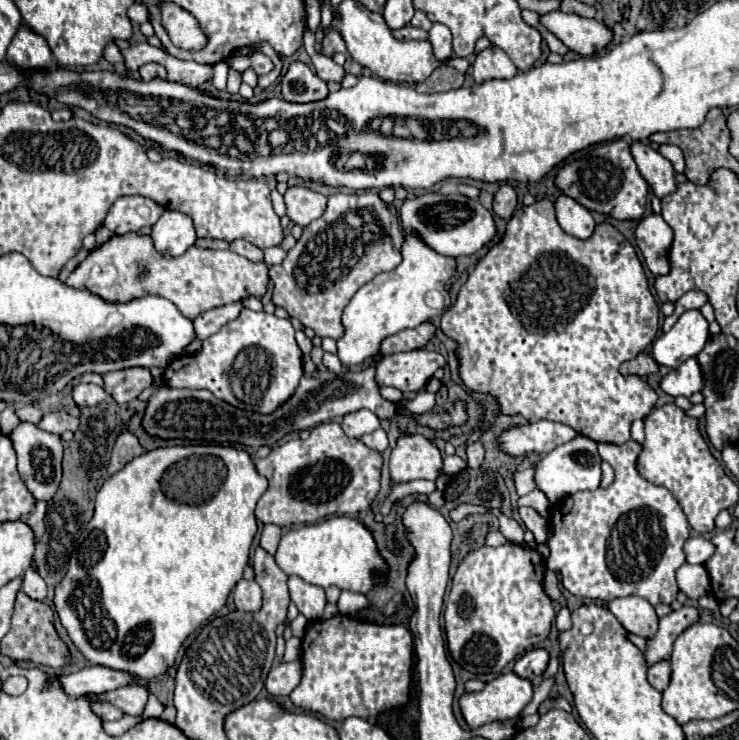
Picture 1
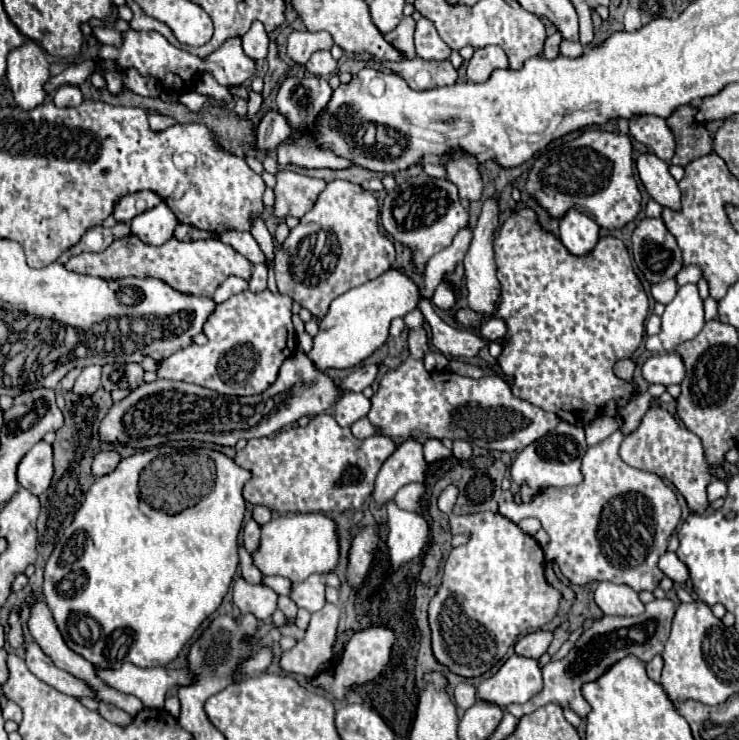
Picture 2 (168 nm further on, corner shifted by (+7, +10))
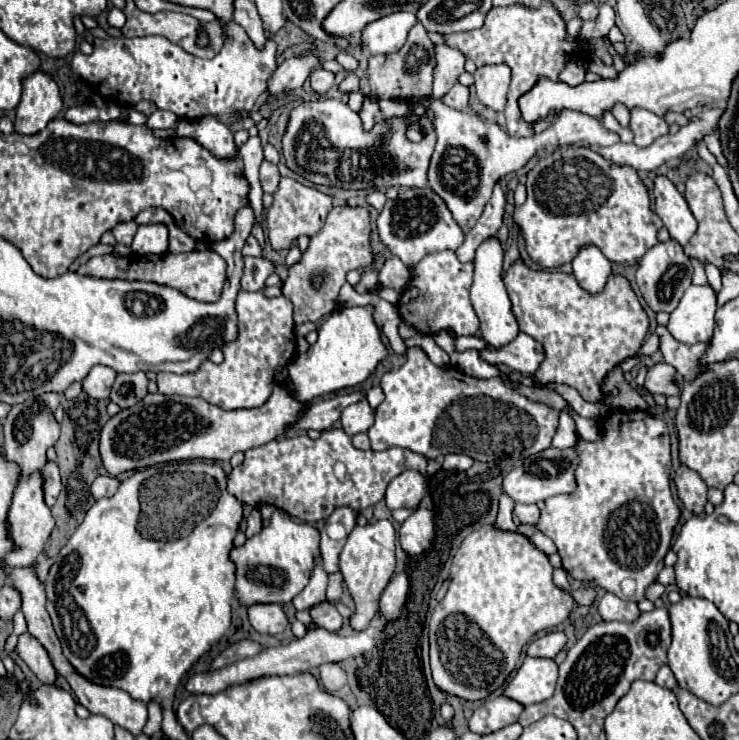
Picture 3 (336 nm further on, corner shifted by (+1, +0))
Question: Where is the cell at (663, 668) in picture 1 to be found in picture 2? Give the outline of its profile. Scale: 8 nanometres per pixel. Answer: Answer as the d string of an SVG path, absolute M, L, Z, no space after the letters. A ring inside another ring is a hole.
M655 656L651 662L647 662L647 674L653 682L659 682L661 670L663 670L663 658L661 656Z

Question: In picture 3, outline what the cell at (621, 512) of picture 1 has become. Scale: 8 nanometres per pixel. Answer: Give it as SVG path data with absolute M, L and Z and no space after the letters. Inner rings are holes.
M613 410L599 424L601 438L595 442L577 438L575 452L579 464L575 468L577 488L571 494L557 494L545 500L537 528L551 538L561 554L563 568L577 580L589 580L595 586L619 596L621 600L643 600L643 592L655 582L663 566L663 558L671 546L673 530L679 522L679 506L669 488L671 474L671 442L667 424L649 412Z

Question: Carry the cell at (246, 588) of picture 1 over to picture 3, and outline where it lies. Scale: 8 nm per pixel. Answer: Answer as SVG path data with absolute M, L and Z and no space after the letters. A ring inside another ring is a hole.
M279 604L249 606L249 622L261 634L281 634L289 626L289 618Z

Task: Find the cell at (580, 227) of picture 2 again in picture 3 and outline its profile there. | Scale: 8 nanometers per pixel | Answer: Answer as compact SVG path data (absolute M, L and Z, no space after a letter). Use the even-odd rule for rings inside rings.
M595 246L583 248L573 260L573 276L589 294L599 294L611 272L611 262Z

